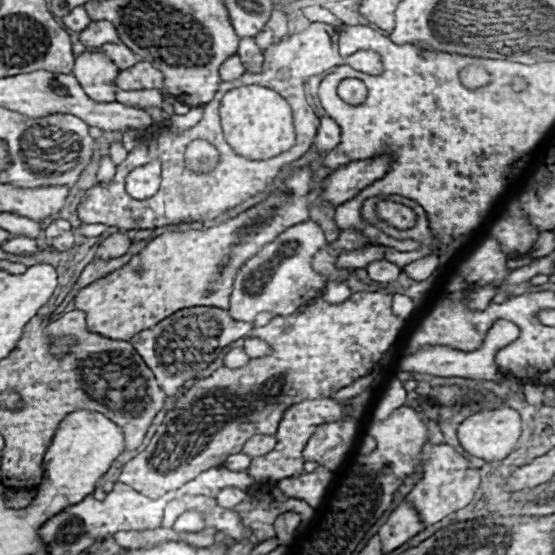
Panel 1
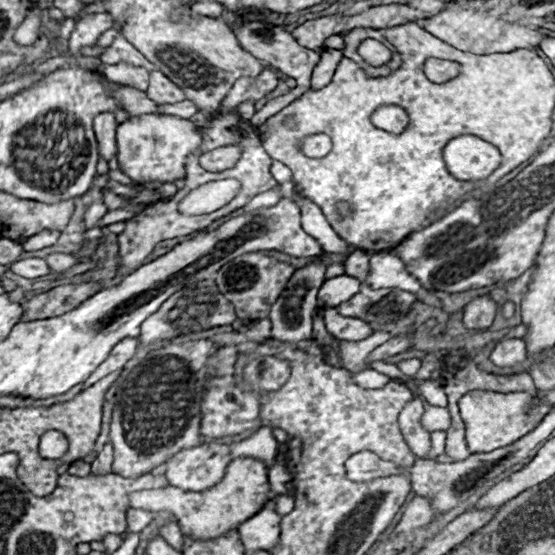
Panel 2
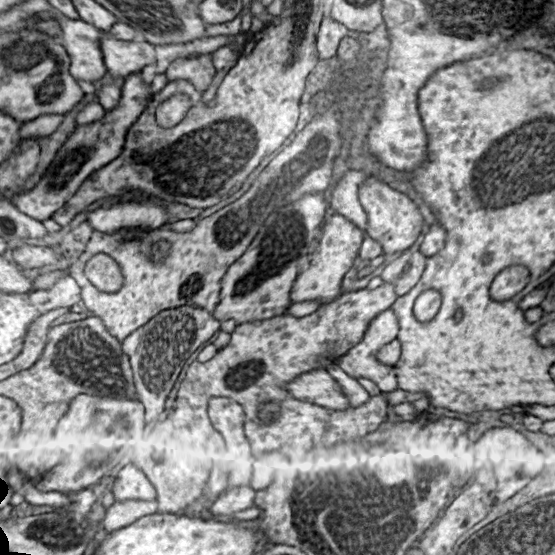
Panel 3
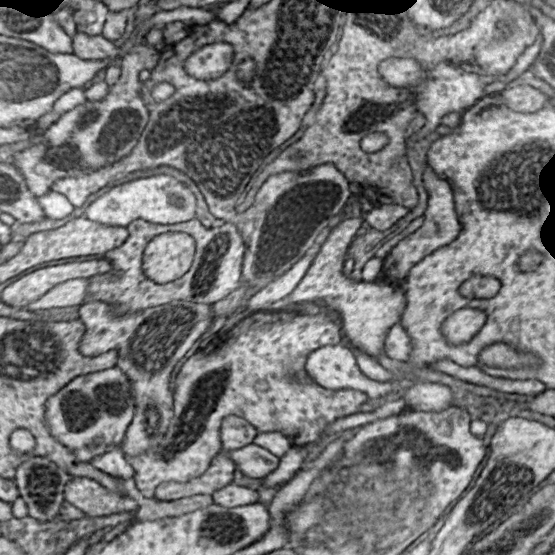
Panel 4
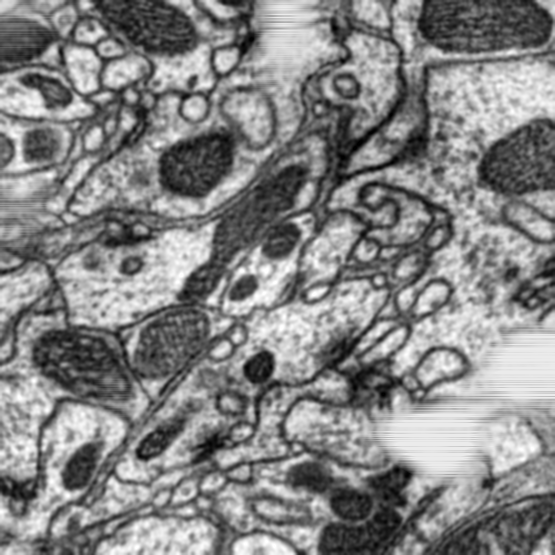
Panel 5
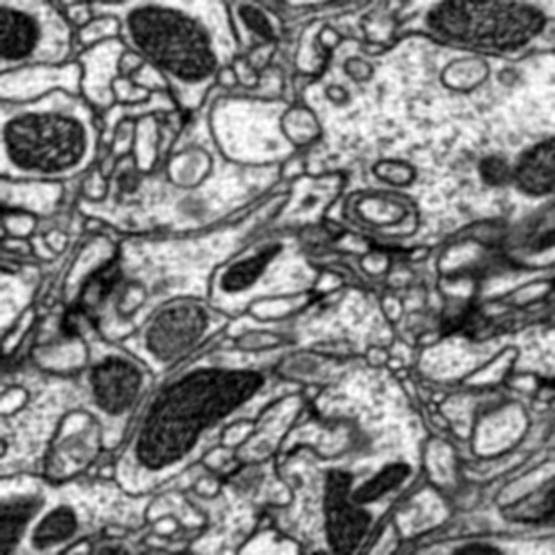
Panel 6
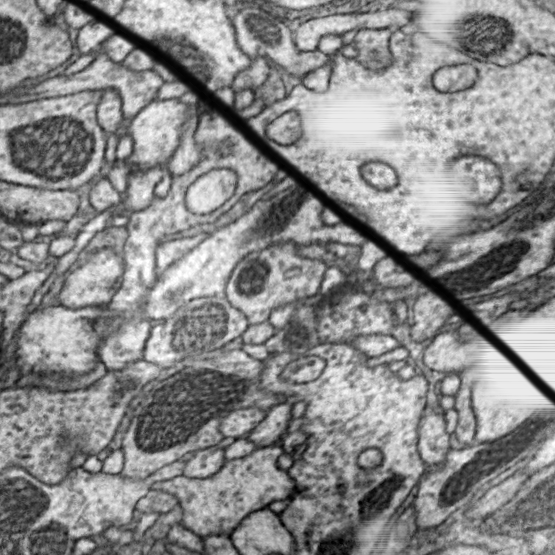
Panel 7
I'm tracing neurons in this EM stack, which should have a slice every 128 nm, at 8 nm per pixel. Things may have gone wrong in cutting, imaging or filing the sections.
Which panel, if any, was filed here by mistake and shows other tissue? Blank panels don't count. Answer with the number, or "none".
none

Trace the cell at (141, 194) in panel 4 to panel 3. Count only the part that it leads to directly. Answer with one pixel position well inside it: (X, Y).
(124, 215)

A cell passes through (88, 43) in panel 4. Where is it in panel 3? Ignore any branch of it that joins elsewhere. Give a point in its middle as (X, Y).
(121, 59)

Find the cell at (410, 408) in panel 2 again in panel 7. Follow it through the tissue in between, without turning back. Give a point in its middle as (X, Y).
(434, 444)

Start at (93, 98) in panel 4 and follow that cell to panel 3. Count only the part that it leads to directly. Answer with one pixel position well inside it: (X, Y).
(94, 112)

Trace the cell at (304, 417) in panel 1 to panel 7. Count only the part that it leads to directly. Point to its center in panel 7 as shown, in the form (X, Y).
(269, 433)

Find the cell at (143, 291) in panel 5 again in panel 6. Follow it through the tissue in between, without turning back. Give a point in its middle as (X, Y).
(172, 269)

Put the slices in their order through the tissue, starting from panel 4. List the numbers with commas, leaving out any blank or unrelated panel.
4, 3, 5, 1, 6, 7, 2

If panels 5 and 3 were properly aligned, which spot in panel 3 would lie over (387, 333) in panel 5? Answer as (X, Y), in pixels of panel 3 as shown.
(385, 346)

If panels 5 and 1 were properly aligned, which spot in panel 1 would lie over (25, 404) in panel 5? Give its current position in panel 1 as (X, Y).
(36, 404)

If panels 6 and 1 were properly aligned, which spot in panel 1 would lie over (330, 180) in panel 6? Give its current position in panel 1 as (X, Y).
(340, 185)

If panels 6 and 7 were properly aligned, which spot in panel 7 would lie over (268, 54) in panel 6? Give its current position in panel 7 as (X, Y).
(265, 54)

